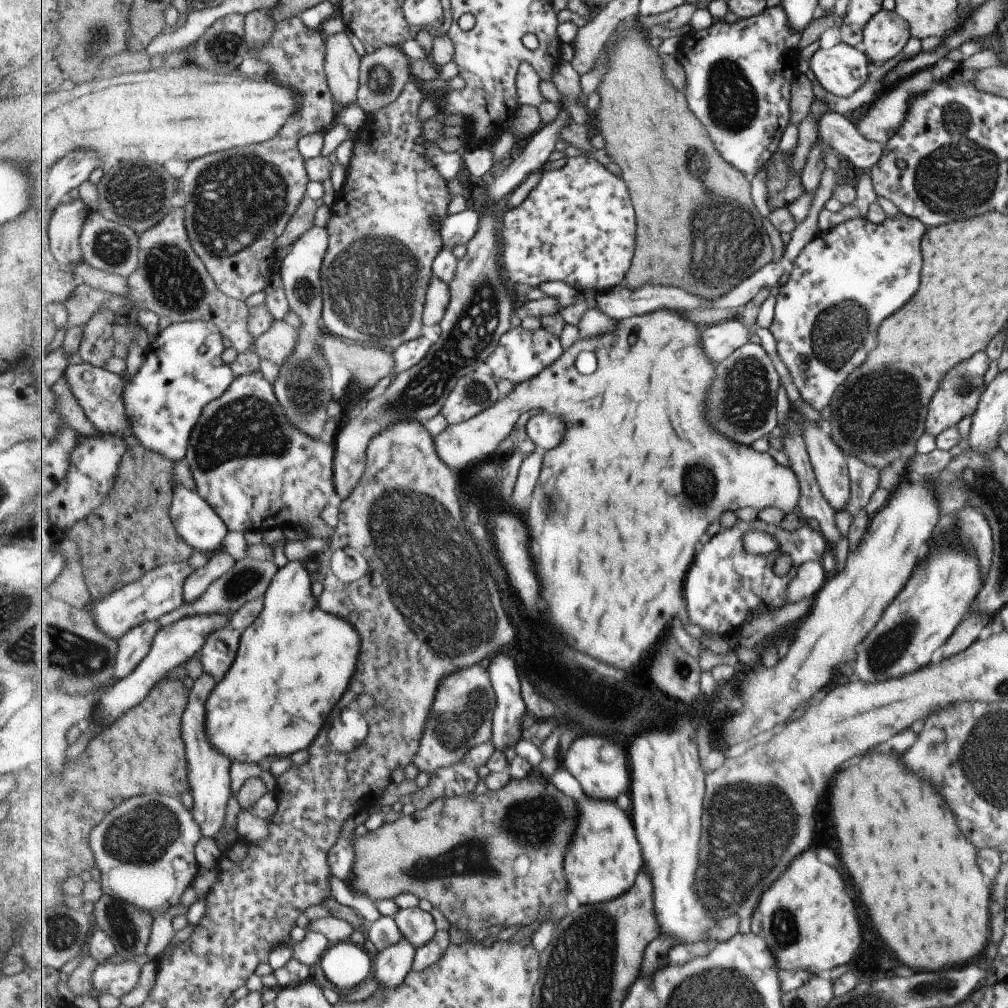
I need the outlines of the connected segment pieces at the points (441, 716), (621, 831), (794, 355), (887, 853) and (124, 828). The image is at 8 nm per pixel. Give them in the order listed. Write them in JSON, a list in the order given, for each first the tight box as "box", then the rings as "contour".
[{"box":[412,663,496,776],"contour":[[[477,663],[447,675],[438,688],[418,753],[412,762],[420,772],[433,776],[439,769],[461,763],[474,746],[490,743],[494,736],[496,692],[489,670]]]},{"box":[564,795,643,905],"contour":[[[586,795],[579,802],[579,824],[565,855],[564,875],[568,888],[583,905],[607,902],[625,894],[643,866],[643,850],[635,836],[631,816],[617,804]]]},{"box":[769,213,927,411],"contour":[[[897,213],[894,218],[884,218],[880,223],[869,222],[866,218],[850,218],[837,226],[834,226],[829,232],[823,231],[815,235],[799,251],[797,258],[792,263],[792,270],[785,278],[780,287],[779,294],[776,295],[776,309],[773,324],[769,329],[774,337],[777,346],[777,353],[780,360],[787,366],[792,380],[798,389],[799,396],[803,402],[806,402],[812,408],[819,411],[828,405],[831,395],[835,389],[847,378],[847,375],[854,369],[863,364],[865,356],[869,350],[875,348],[875,332],[877,326],[883,318],[899,310],[915,292],[919,286],[919,270],[921,270],[920,240],[927,228],[919,220],[905,216],[903,213]]]},{"box":[831,752,989,972],"contour":[[[865,752],[857,764],[837,774],[837,786],[831,788],[831,816],[841,862],[855,882],[875,930],[905,966],[931,972],[961,966],[981,954],[989,934],[989,890],[975,864],[977,850],[957,830],[947,802],[929,782],[905,770],[893,752]]]},{"box":[91,792,203,916],"contour":[[[155,792],[126,800],[91,831],[91,848],[95,851],[104,894],[124,900],[153,916],[172,909],[181,902],[185,890],[202,871],[195,858],[195,846],[203,837],[202,826],[179,797]]]}]

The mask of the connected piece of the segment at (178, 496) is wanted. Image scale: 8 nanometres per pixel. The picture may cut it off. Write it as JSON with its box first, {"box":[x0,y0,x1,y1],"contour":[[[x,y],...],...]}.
{"box":[170,484,230,555],"contour":[[[181,484],[174,488],[170,515],[182,539],[207,555],[223,548],[225,537],[230,533],[226,522],[197,490]]]}

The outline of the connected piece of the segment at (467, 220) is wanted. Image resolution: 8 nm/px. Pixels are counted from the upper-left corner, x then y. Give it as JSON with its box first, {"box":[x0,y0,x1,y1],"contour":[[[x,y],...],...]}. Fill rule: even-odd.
{"box":[440,208,480,247],"contour":[[[469,208],[463,212],[451,215],[449,214],[441,226],[440,233],[445,247],[455,246],[455,244],[464,244],[477,234],[480,229],[480,213]]]}

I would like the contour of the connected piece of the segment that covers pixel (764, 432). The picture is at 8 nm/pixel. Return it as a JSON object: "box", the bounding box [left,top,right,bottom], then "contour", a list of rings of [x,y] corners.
{"box":[708,343,779,445],"contour":[[[747,343],[718,364],[718,377],[710,390],[708,419],[710,423],[728,437],[744,445],[778,432],[777,390],[779,372],[759,344]]]}

